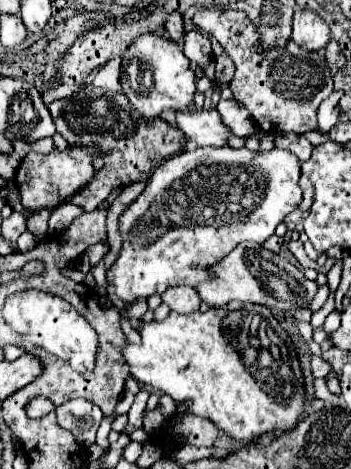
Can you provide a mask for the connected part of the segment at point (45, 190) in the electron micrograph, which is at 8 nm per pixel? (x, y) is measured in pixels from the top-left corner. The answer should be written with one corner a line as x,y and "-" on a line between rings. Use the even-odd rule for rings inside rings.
72,146
70,152
58,152
56,148
48,154
34,154
30,152
18,166
16,170
16,184
18,184
18,192
22,198
22,206
28,212
38,212
38,210
54,210
58,208
62,202
70,200
74,194
82,192
92,176
94,176
94,166
92,166
92,156
98,154
94,148
78,148

